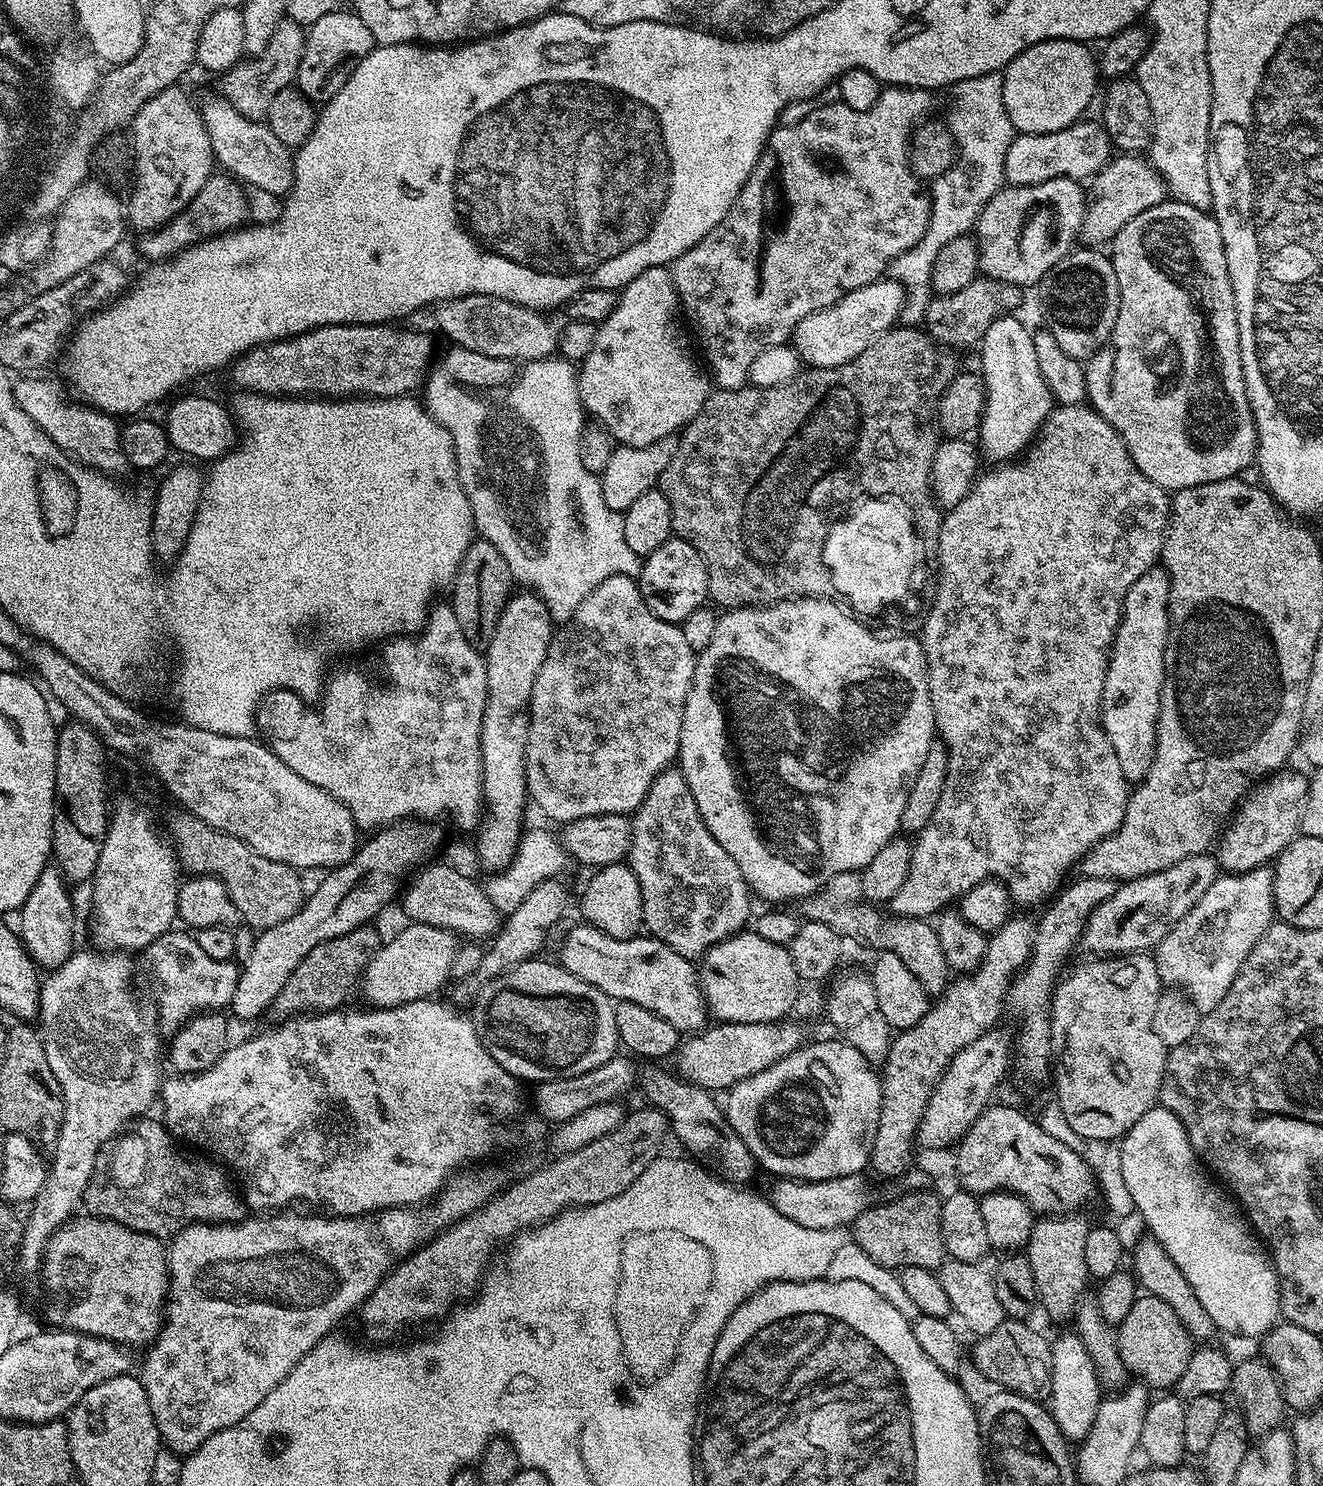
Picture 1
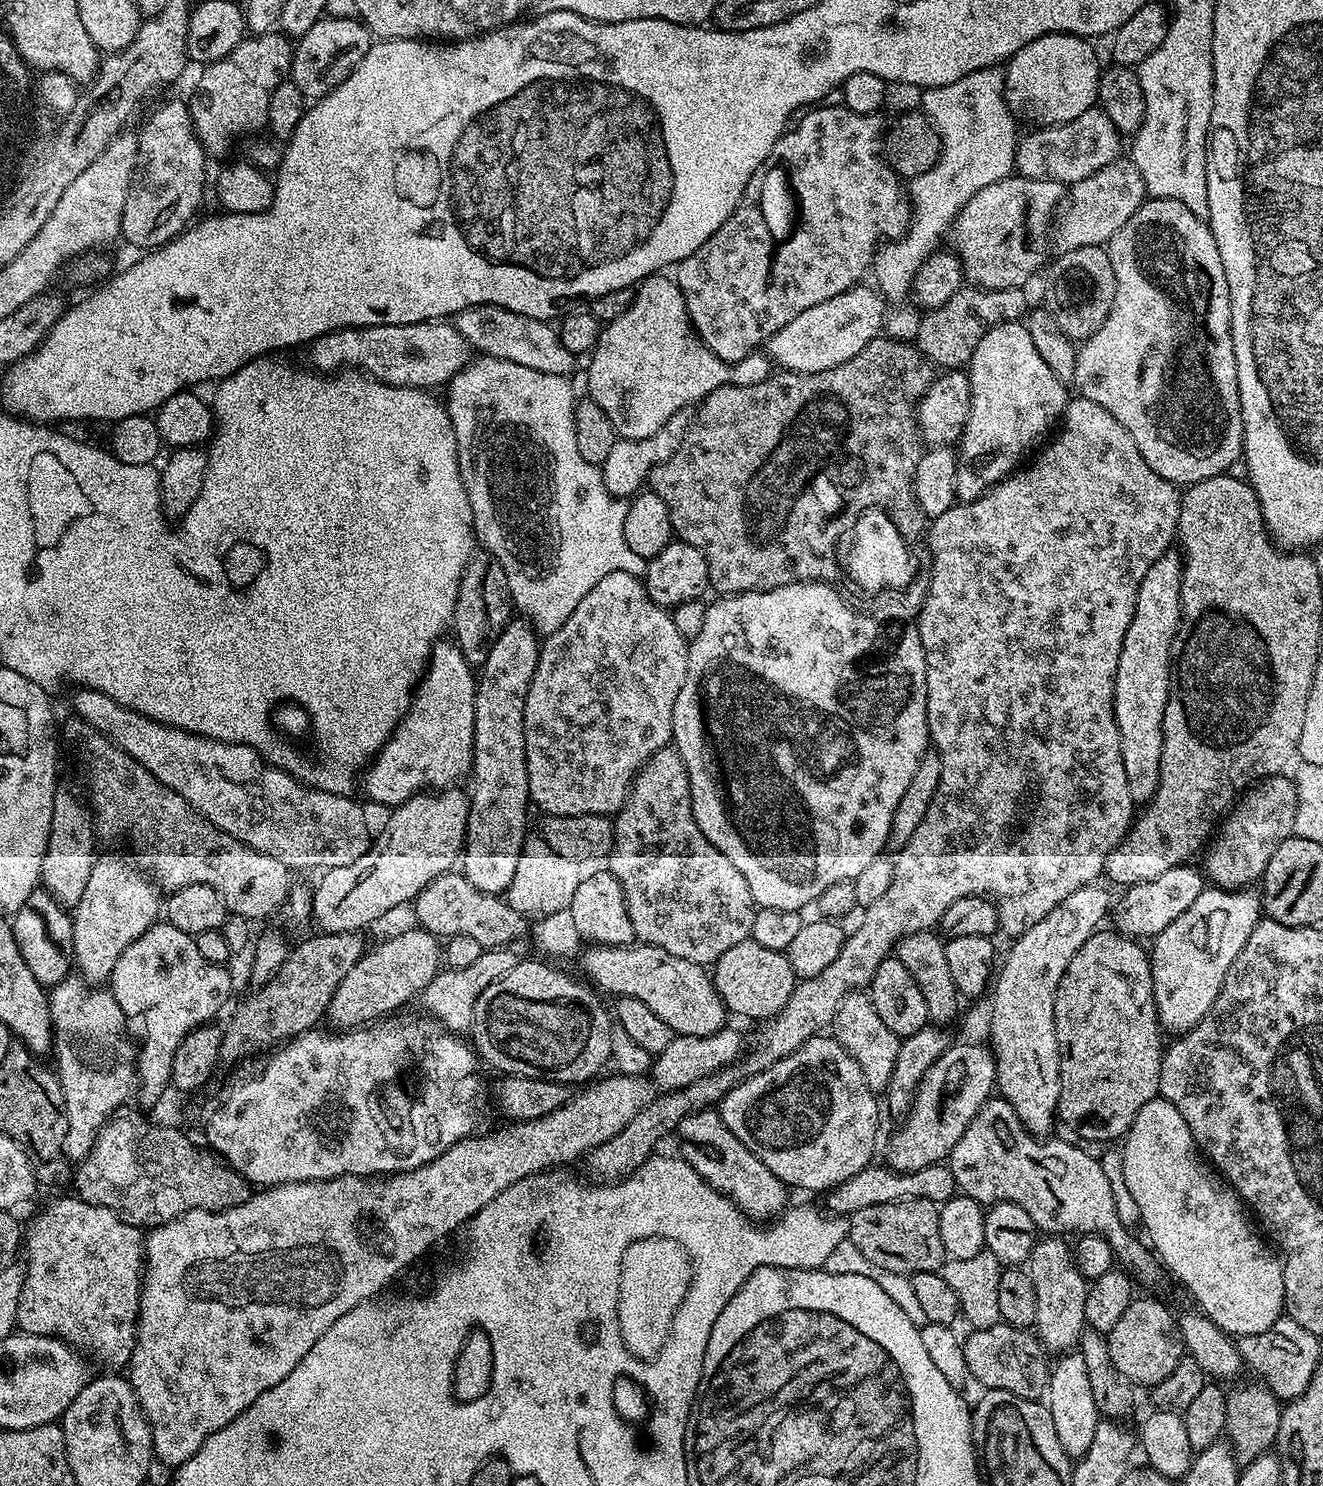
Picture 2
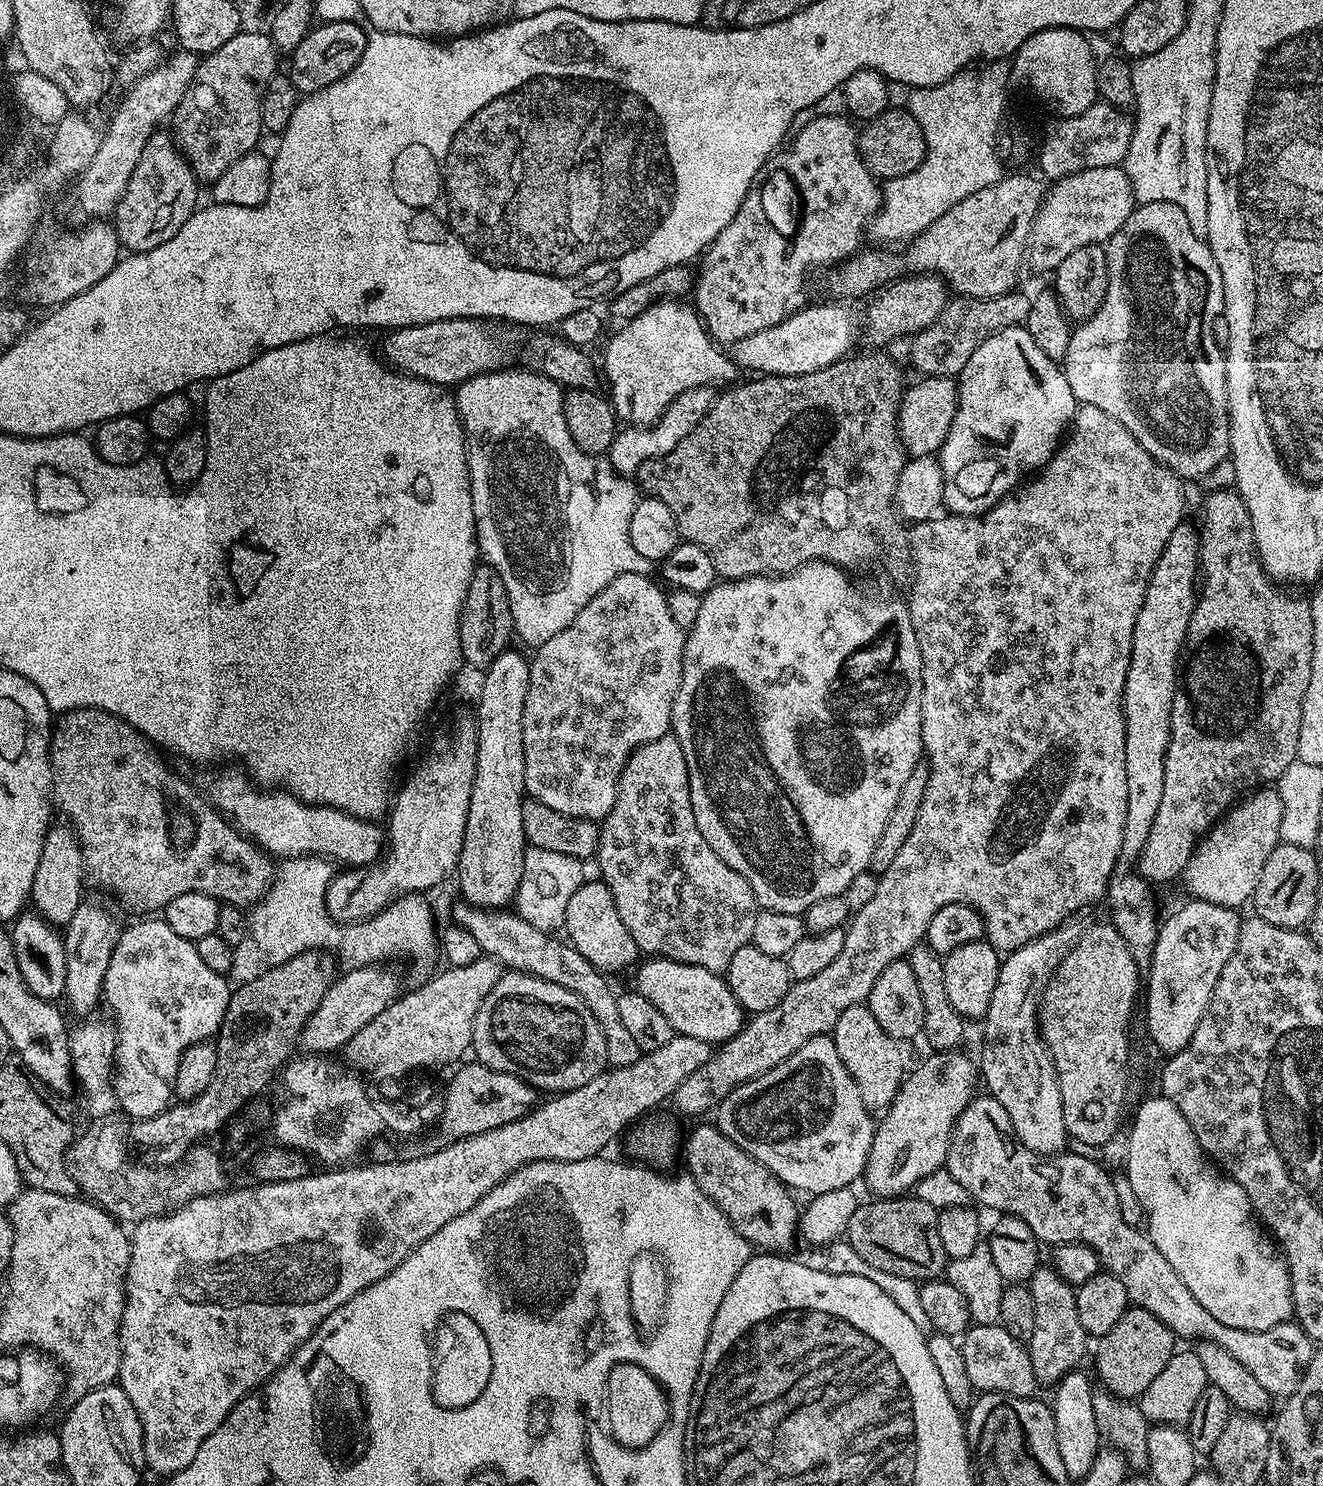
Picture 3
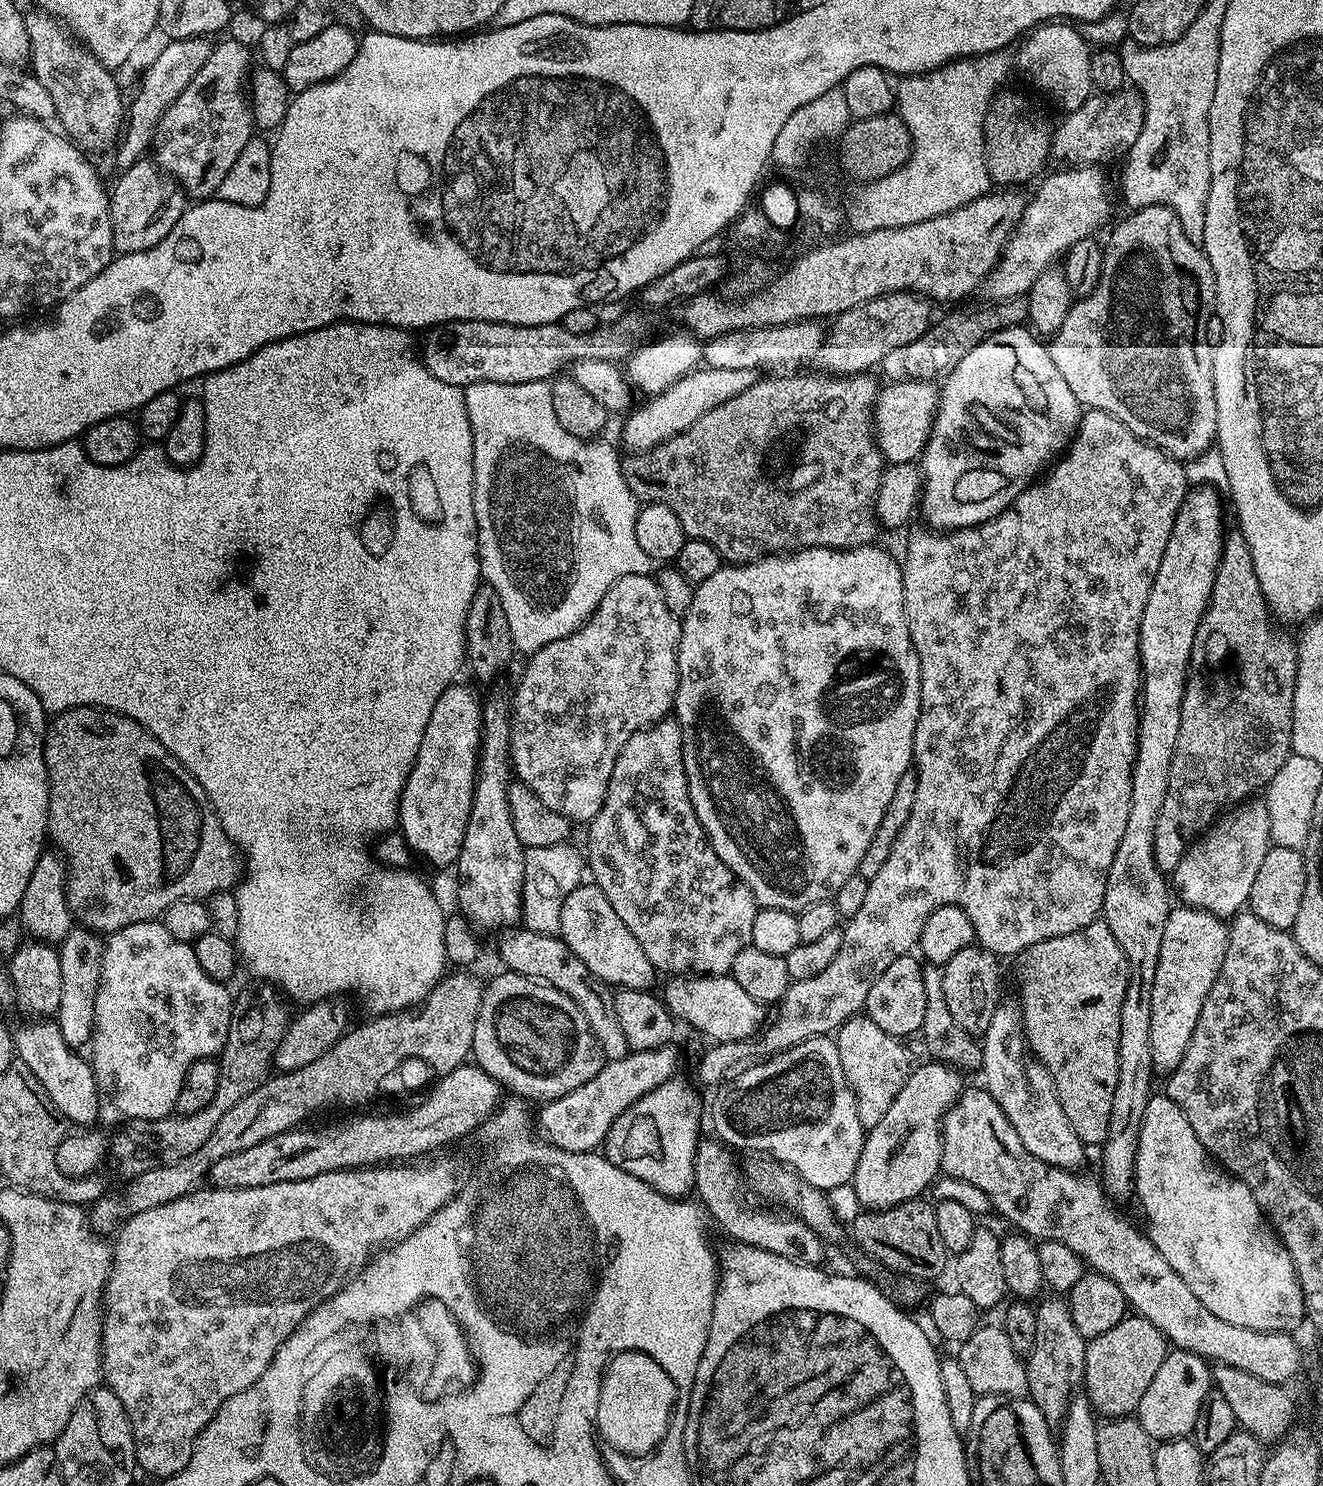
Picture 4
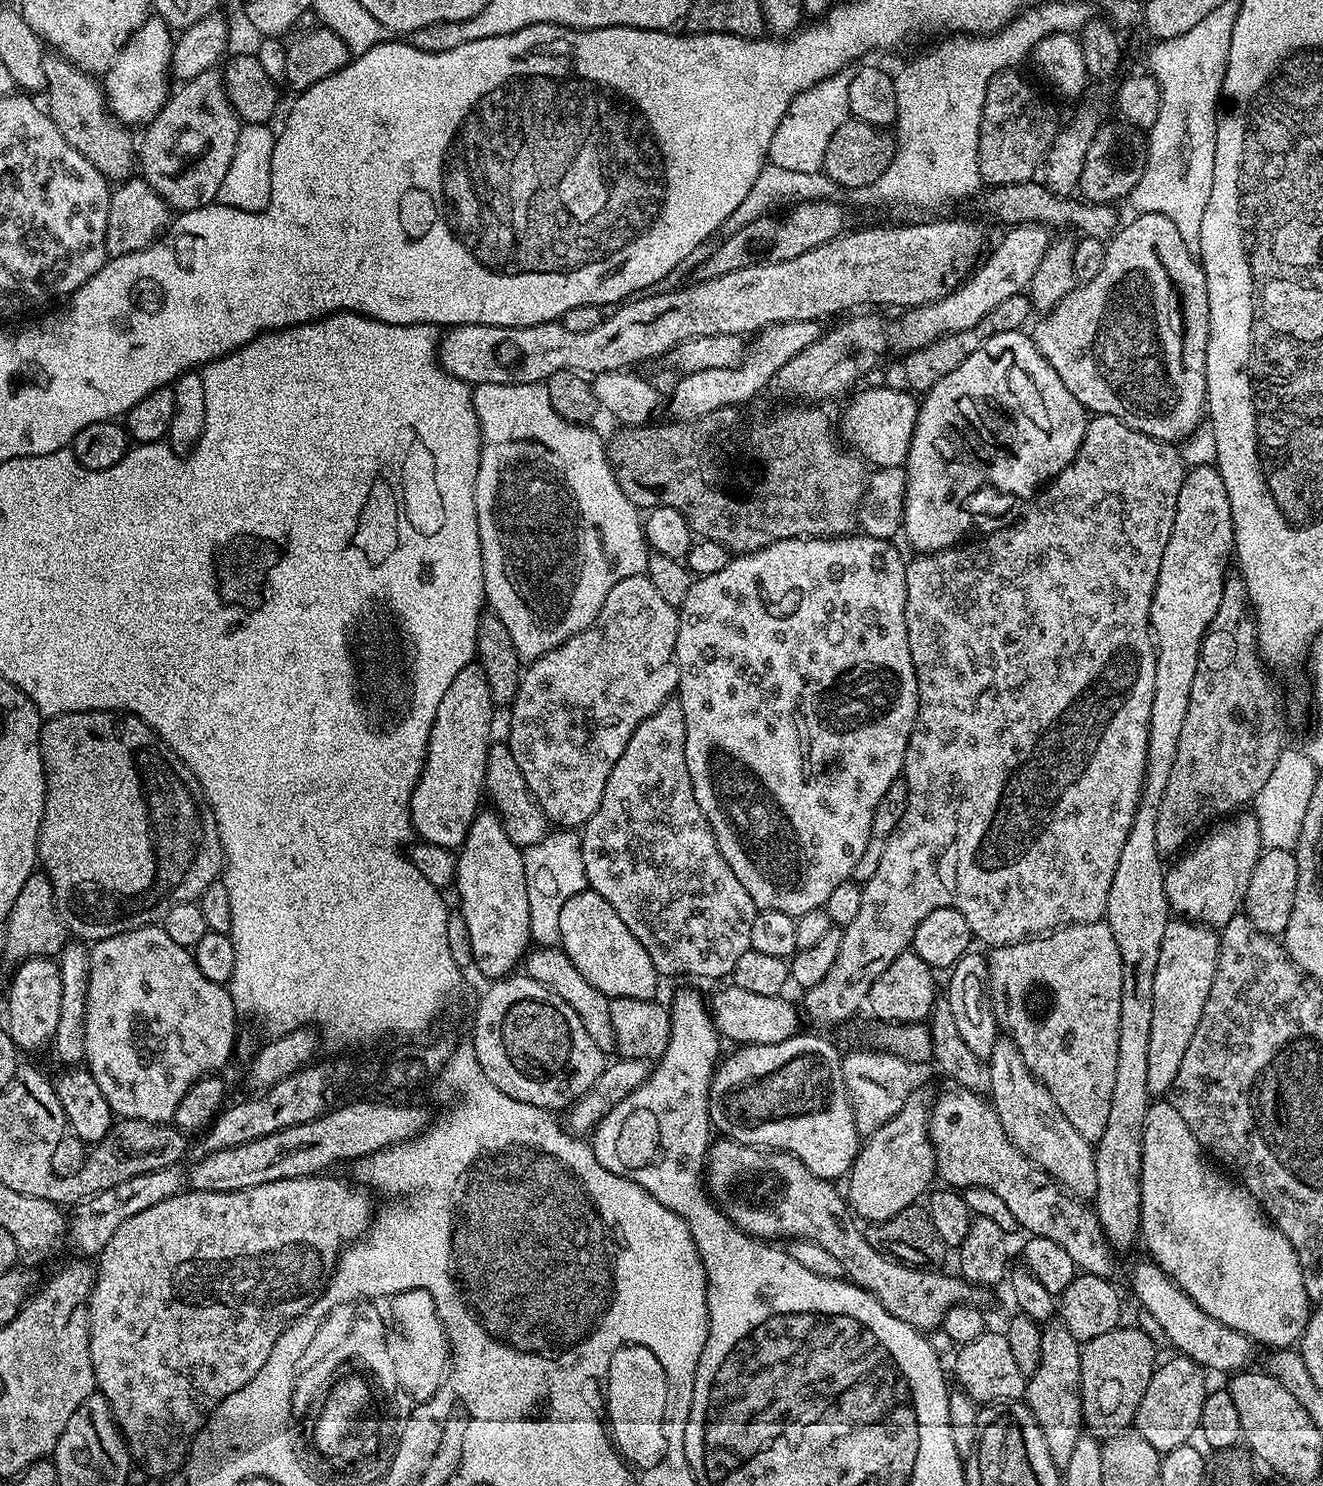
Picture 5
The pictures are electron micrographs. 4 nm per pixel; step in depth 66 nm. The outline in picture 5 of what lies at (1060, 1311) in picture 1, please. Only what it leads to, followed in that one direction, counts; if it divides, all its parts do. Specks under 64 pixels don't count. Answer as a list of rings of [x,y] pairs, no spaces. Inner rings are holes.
[[[1048,1322],[1043,1325],[1041,1334],[1041,1358],[1038,1368],[1032,1376],[1027,1377],[1023,1403],[1027,1404],[1030,1414],[1034,1414],[1034,1422],[1042,1430],[1042,1439],[1046,1442],[1046,1450],[1057,1468],[1063,1469],[1070,1462],[1070,1454],[1074,1454],[1074,1446],[1082,1435],[1082,1417],[1080,1415],[1080,1349],[1081,1341],[1066,1330],[1059,1322]]]

